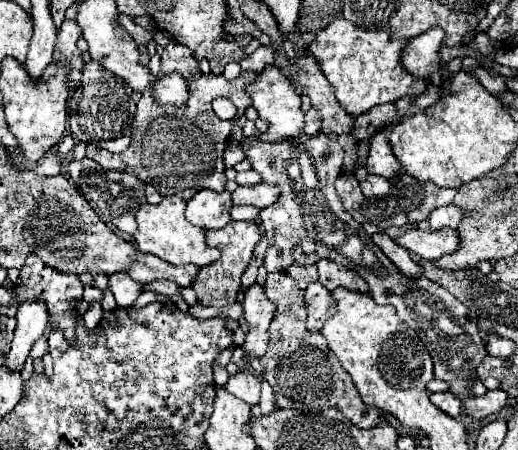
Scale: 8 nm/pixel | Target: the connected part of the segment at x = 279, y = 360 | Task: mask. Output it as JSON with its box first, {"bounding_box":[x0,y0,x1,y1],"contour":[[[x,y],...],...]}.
{"bounding_box":[261,272,383,428],"contour":[[[287,272],[267,274],[265,280],[267,298],[277,304],[275,318],[269,330],[269,350],[261,358],[263,378],[273,386],[277,408],[295,408],[295,410],[327,410],[337,408],[347,416],[355,426],[371,428],[383,422],[383,412],[375,406],[365,406],[357,388],[353,386],[349,374],[345,374],[341,362],[329,350],[321,332],[307,330],[307,306],[303,290]]]}

